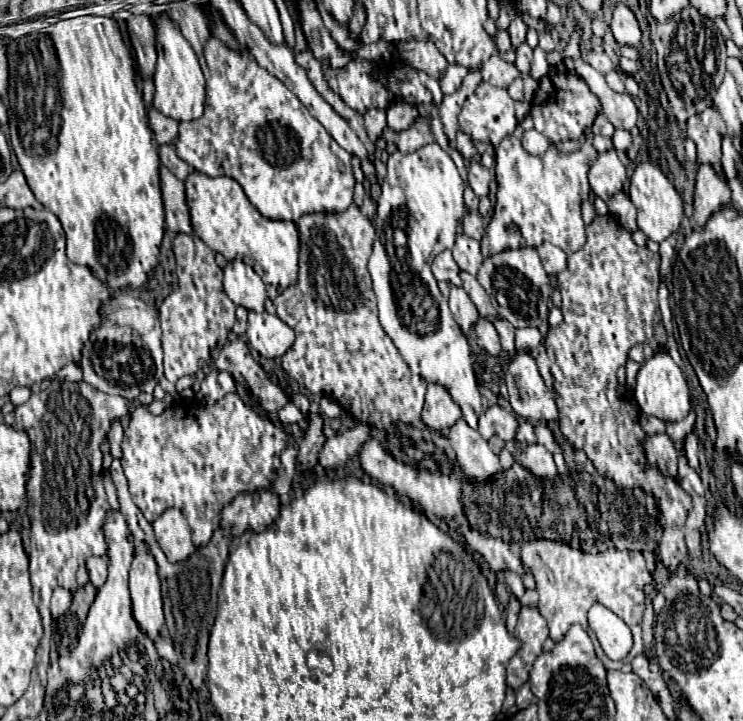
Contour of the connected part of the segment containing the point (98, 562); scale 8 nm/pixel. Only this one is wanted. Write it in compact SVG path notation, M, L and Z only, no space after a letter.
M90 558L90 560L86 560L86 568L90 574L90 582L96 588L100 588L108 576L108 562L104 558Z

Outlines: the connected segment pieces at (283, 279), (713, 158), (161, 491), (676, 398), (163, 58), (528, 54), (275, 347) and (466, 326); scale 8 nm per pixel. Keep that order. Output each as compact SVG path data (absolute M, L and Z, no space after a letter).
M192 172L184 180L184 188L194 234L202 238L210 250L220 252L226 260L234 260L236 256L252 258L255 272L266 284L278 288L294 284L298 274L300 248L300 238L294 222L272 222L260 216L260 212L248 202L242 186L228 176L210 178L206 174Z
M714 106L706 108L700 114L694 114L688 120L688 128L686 134L696 142L696 150L698 150L698 158L696 164L710 164L716 168L718 174L722 174L720 170L720 132L724 132L724 122L722 116L718 114L718 110Z
M226 394L216 404L196 404L190 412L182 412L182 404L168 406L160 416L154 416L144 404L136 404L130 412L128 428L124 430L120 460L128 478L130 496L146 520L154 522L166 508L180 508L192 528L192 540L200 548L210 540L214 528L218 528L226 504L230 504L240 492L256 492L274 482L280 466L280 452L286 446L288 436L284 436L282 427L262 418L252 406L244 404L238 394Z
M654 354L652 360L642 364L642 368L638 372L638 382L636 382L634 394L640 404L640 410L644 414L660 418L662 422L678 422L678 420L686 418L692 408L686 378L684 378L680 366L670 358L670 354Z
M168 14L154 16L154 28L156 28L156 50L158 50L158 62L154 72L154 108L158 108L164 116L170 116L178 122L196 120L204 112L204 76L198 64L198 58L188 44L188 40L182 36L178 26L170 20Z
M524 42L516 48L516 68L522 72L522 74L530 74L530 62L532 62L532 48Z
M248 312L248 344L264 358L280 358L294 344L294 330L276 314Z
M448 284L450 286L450 296L448 296L448 300L450 300L450 310L452 310L452 314L456 316L456 320L458 320L458 324L460 324L460 328L464 330L464 332L468 332L470 328L472 328L472 324L478 320L478 310L476 310L476 306L472 304L472 300L468 298L468 294L464 292L464 288L458 288L458 286L454 286L454 284Z

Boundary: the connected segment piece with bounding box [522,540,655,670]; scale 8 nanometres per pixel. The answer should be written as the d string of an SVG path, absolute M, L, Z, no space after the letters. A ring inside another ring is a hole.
M532 540L532 542L522 544L522 550L536 550L536 552L530 552L534 556L524 554L522 562L526 566L530 566L534 578L536 578L536 588L540 592L538 610L548 620L550 638L554 642L560 642L572 624L580 624L590 634L594 648L596 648L596 656L602 660L602 664L606 668L614 668L614 670L620 670L624 664L630 664L636 656L640 656L644 652L644 644L642 644L642 614L644 614L644 606L646 606L644 586L654 584L655 579L648 572L645 559L642 558L640 552L618 550L618 548L613 547L593 555L570 548L568 544L562 544L562 542L552 542L552 540ZM594 602L610 606L610 610L614 614L618 614L628 624L628 628L632 630L634 648L630 650L630 656L626 660L612 662L602 652L596 636L588 628L586 612Z

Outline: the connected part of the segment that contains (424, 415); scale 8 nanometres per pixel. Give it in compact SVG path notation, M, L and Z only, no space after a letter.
M428 384L424 410L420 412L422 422L434 430L446 430L460 418L458 406L446 396L446 388L438 388L438 384Z

